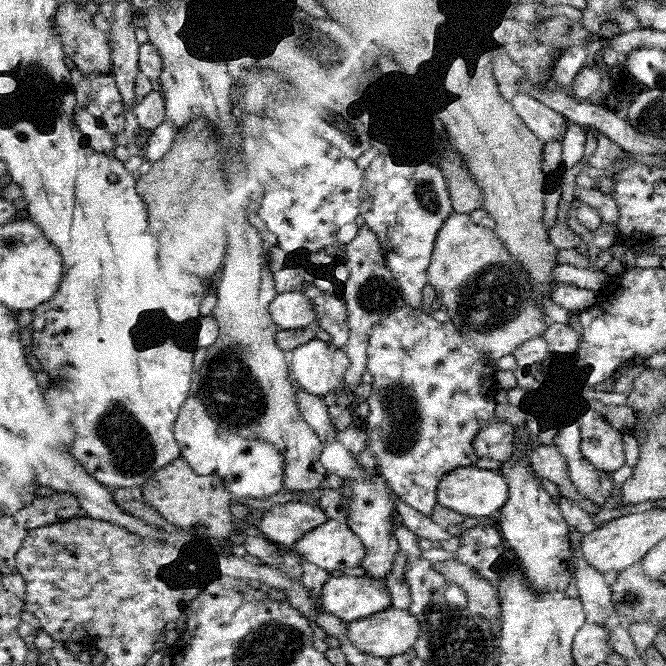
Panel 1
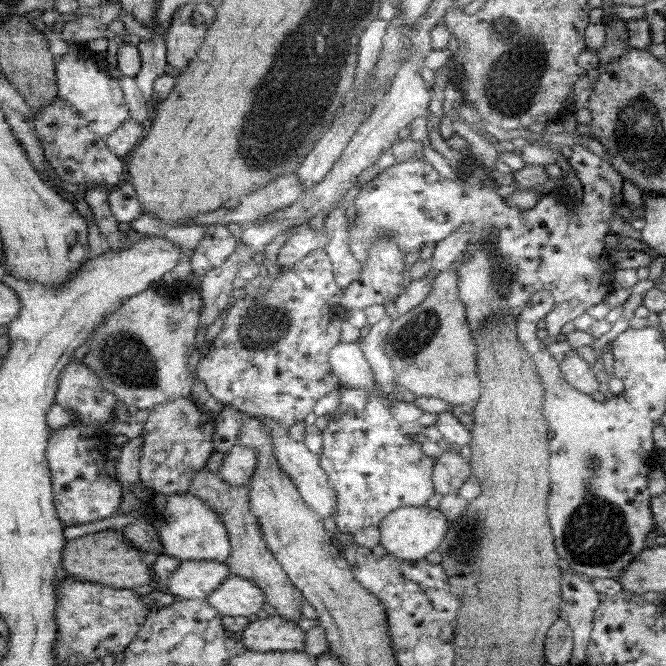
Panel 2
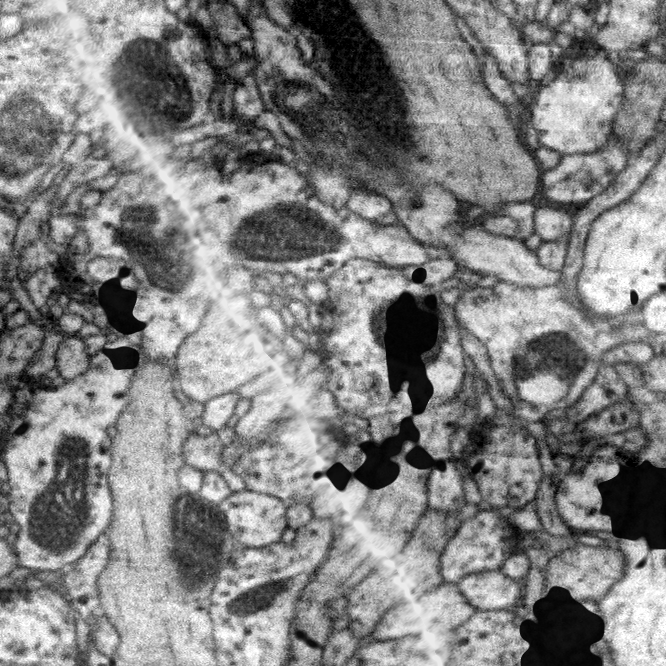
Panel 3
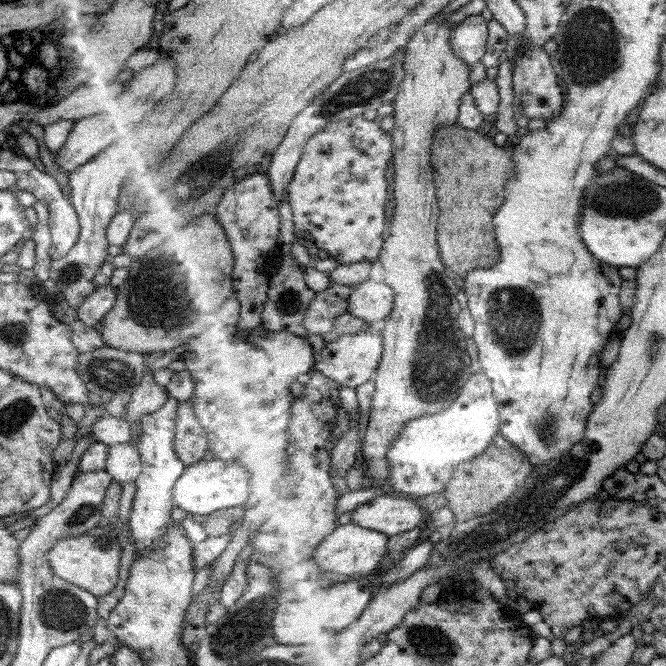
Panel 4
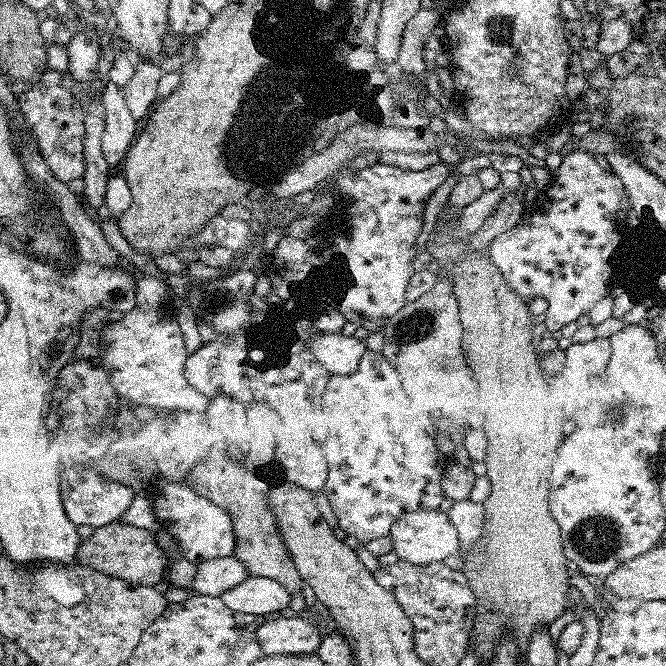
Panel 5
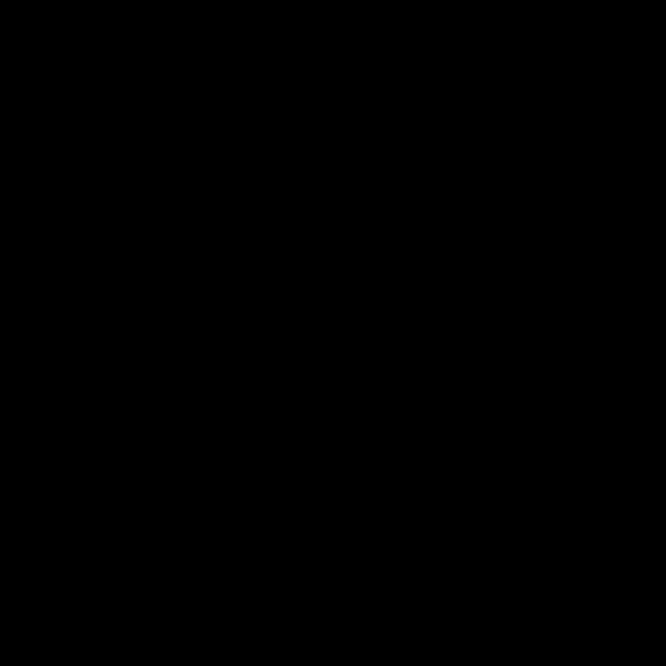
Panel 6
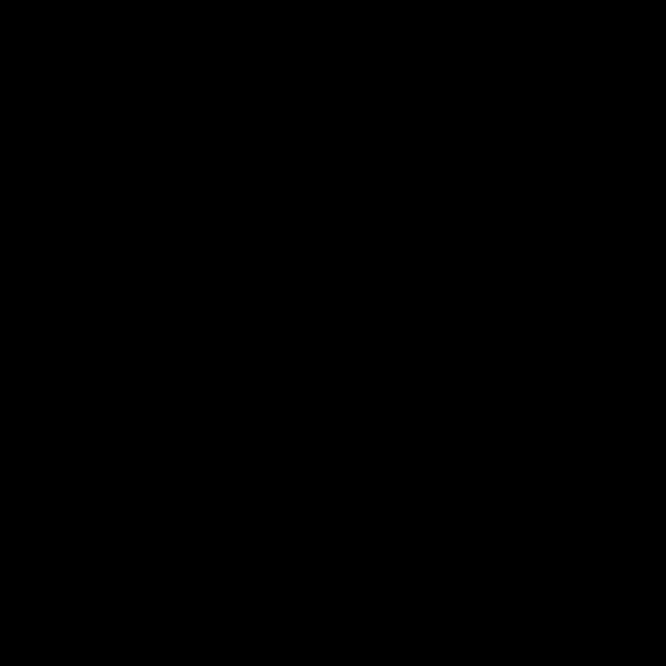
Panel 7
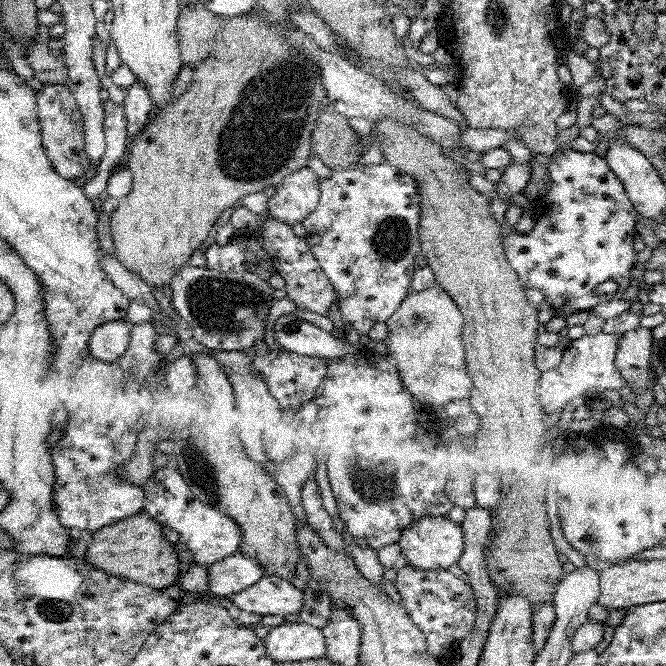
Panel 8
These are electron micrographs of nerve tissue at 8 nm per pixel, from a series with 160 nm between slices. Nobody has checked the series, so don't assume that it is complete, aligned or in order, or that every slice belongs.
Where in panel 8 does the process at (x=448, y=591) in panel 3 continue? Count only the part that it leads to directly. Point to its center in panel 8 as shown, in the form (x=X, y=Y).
(x=272, y=596)

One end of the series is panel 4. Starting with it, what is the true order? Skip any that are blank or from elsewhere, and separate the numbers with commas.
4, 1, 8, 5, 2, 3

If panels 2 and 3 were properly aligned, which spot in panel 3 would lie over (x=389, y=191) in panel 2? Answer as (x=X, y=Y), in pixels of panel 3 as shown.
(x=281, y=200)

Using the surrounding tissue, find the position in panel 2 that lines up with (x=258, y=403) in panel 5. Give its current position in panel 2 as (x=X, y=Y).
(x=264, y=400)

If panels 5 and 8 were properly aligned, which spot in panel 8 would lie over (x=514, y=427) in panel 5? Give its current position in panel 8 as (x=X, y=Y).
(x=500, y=430)

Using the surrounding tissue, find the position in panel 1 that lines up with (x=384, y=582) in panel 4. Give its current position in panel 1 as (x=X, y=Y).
(x=312, y=585)

